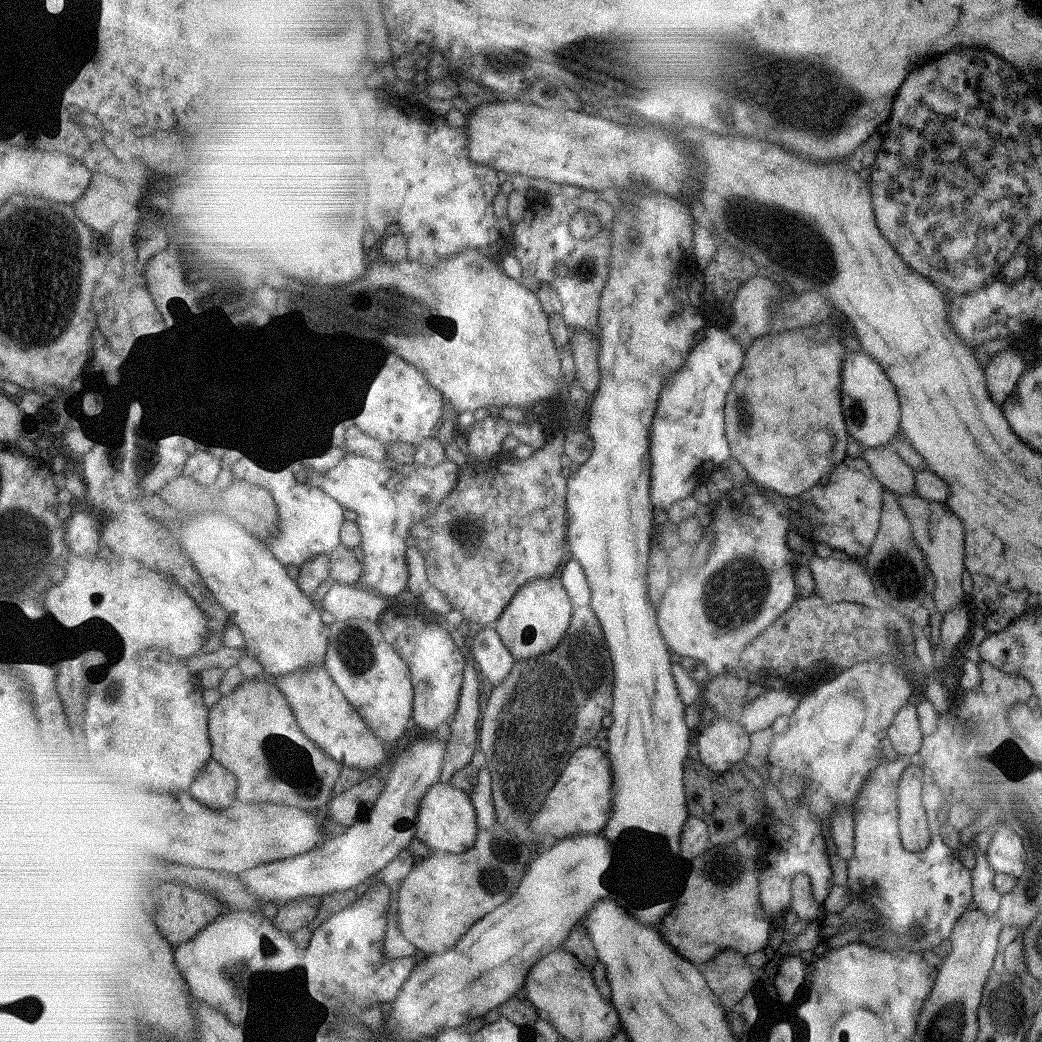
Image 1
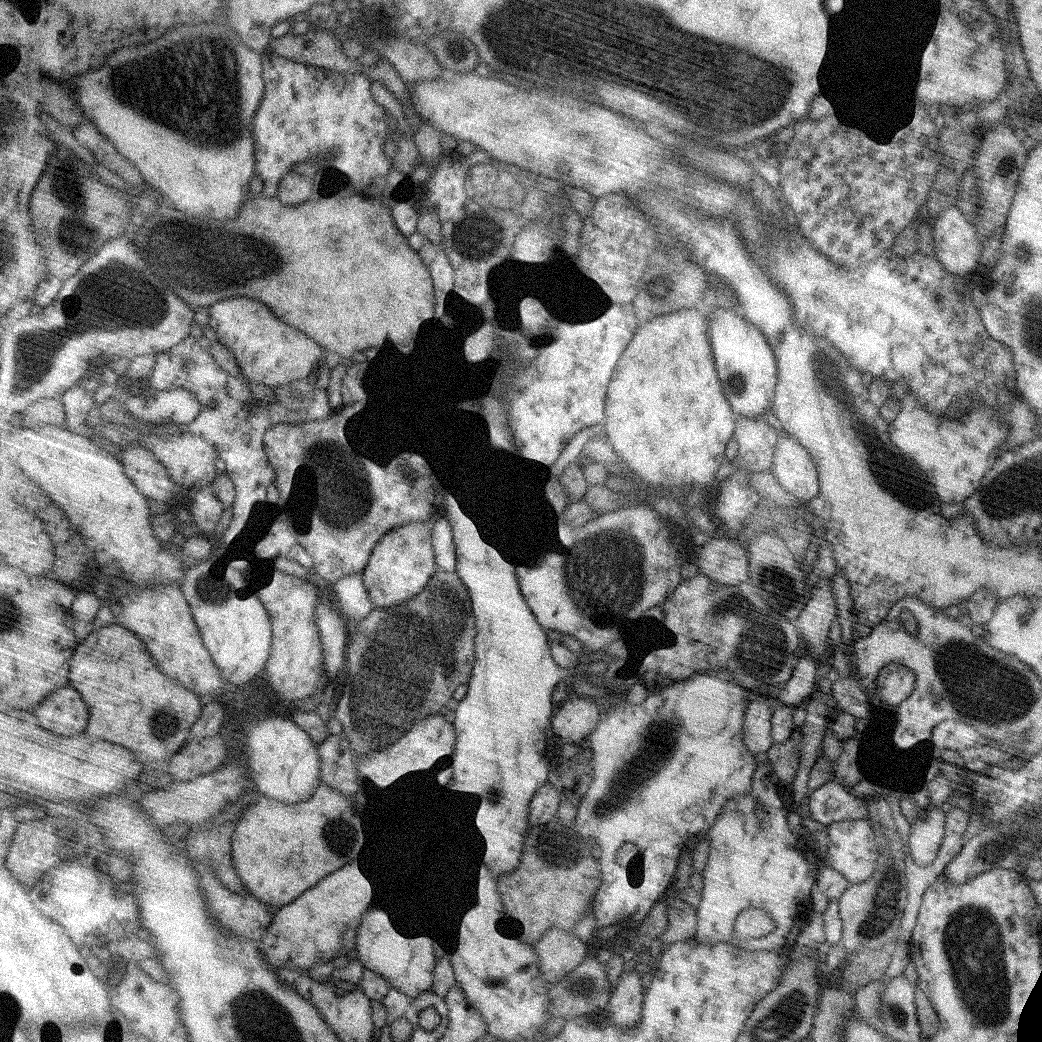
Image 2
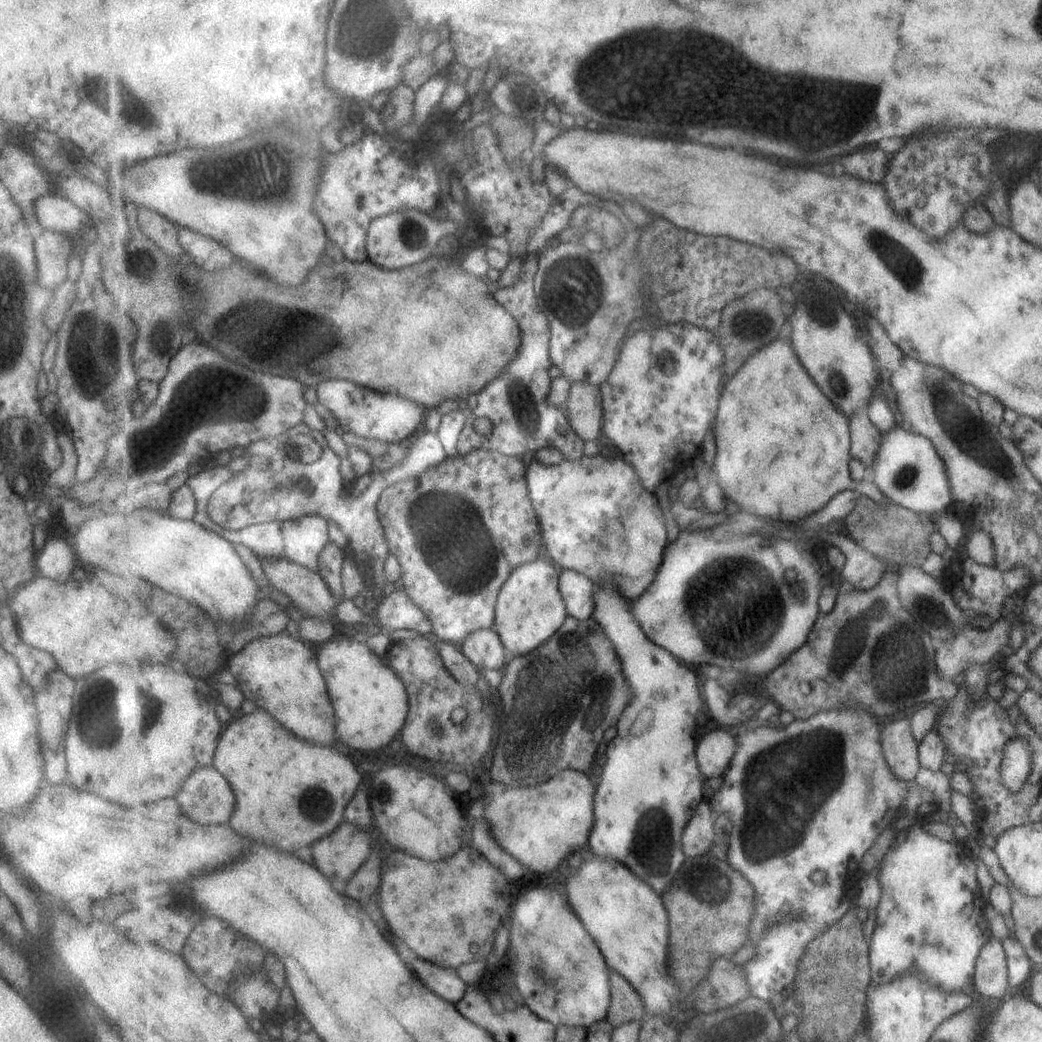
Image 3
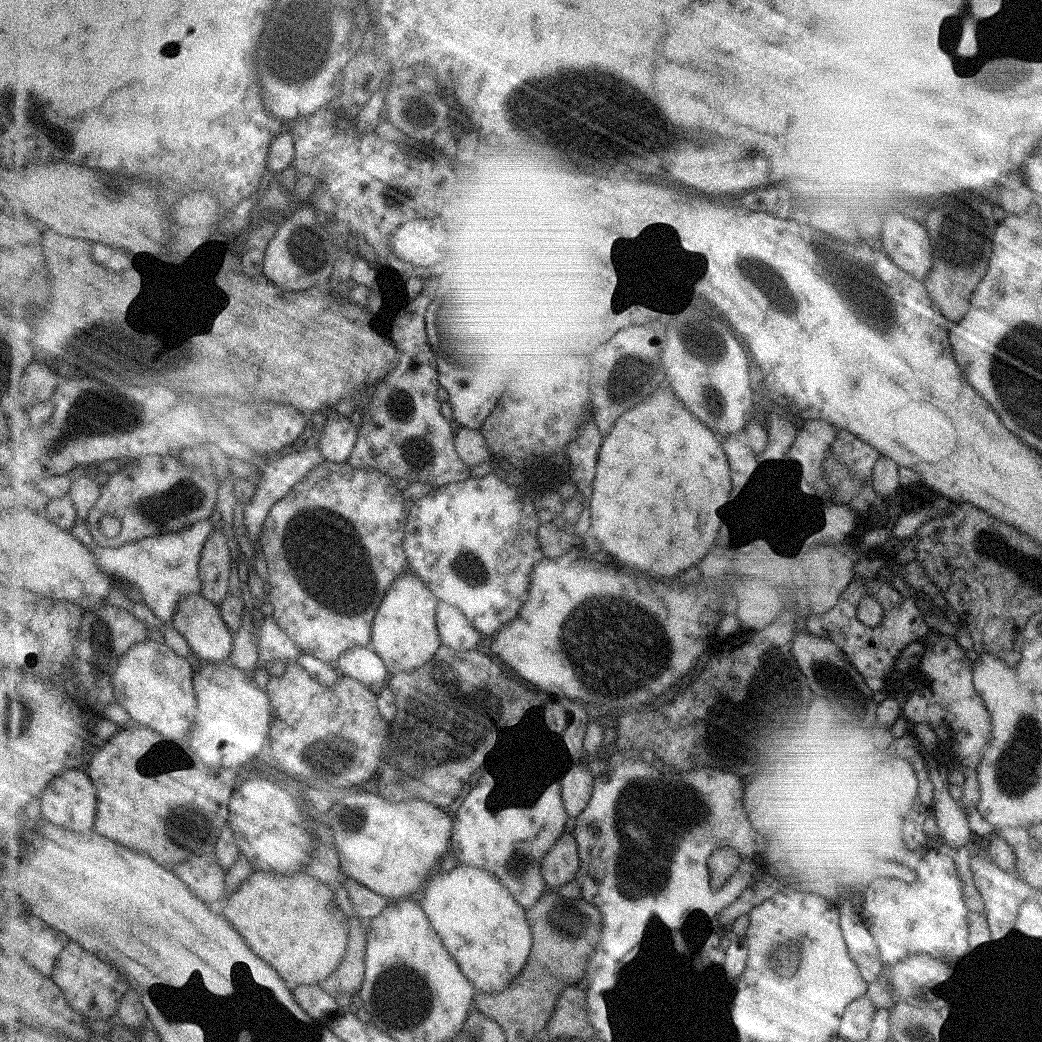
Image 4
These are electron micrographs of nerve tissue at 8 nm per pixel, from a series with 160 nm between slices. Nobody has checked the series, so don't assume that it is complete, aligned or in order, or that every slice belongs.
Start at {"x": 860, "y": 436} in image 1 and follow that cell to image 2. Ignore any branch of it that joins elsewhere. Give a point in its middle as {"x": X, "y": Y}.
{"x": 746, "y": 361}

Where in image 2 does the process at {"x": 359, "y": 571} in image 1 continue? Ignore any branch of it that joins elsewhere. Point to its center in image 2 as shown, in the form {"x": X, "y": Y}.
{"x": 208, "y": 512}

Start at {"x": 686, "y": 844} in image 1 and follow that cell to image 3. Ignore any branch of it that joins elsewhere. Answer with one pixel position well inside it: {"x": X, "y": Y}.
{"x": 699, "y": 839}

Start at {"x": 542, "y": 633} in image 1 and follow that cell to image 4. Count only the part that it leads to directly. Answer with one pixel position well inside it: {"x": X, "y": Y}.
{"x": 406, "y": 634}

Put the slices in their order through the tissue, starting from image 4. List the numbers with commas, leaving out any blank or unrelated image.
4, 3, 2, 1

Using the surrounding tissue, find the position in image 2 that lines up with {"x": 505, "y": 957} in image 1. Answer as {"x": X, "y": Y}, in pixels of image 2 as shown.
{"x": 346, "y": 915}

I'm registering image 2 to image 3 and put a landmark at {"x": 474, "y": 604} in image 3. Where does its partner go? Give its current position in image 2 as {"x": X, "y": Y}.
{"x": 341, "y": 544}

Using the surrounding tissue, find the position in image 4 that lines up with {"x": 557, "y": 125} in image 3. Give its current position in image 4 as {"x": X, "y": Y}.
{"x": 461, "y": 153}

